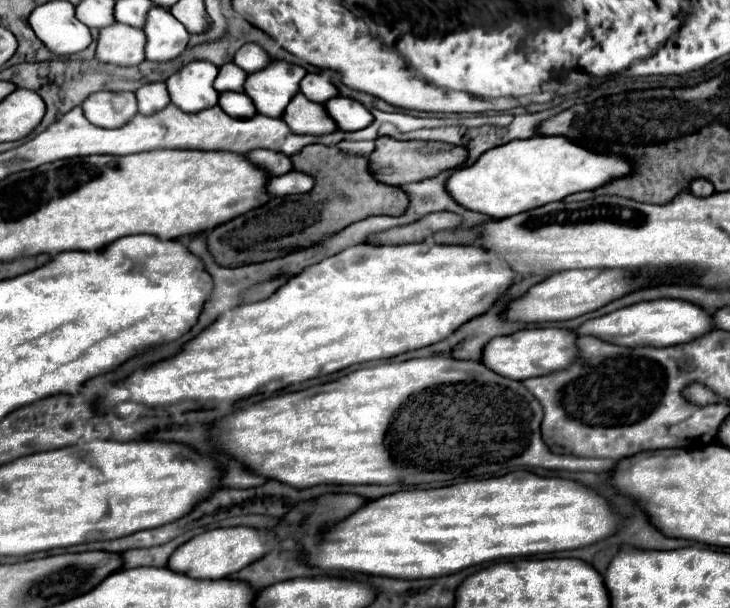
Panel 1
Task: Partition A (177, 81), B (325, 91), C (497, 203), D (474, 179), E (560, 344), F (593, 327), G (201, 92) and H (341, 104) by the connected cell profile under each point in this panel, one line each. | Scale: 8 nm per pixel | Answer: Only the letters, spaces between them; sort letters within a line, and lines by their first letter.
A G
B
C D
E
F
H

